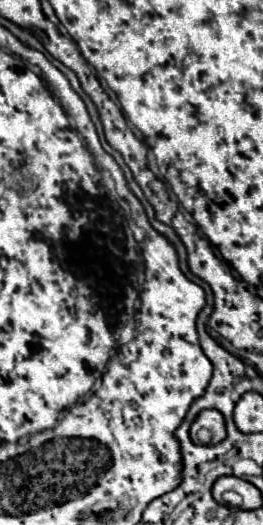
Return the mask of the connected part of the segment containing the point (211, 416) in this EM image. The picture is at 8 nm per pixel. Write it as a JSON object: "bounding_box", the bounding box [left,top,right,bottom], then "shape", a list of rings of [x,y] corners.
{"bounding_box":[191,410,227,444],"shape":[[[203,410],[203,412],[195,418],[195,422],[193,422],[193,426],[191,426],[191,440],[193,440],[195,444],[199,444],[199,438],[197,438],[199,428],[207,428],[207,430],[213,432],[213,444],[219,444],[219,442],[225,440],[225,436],[227,436],[227,432],[225,432],[225,418],[223,418],[221,412],[217,412],[217,410]]]}

